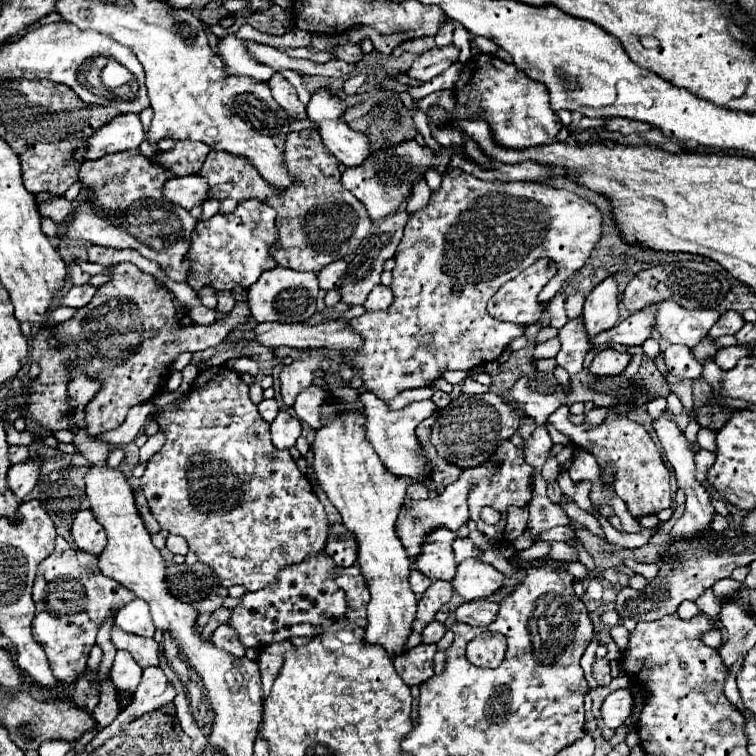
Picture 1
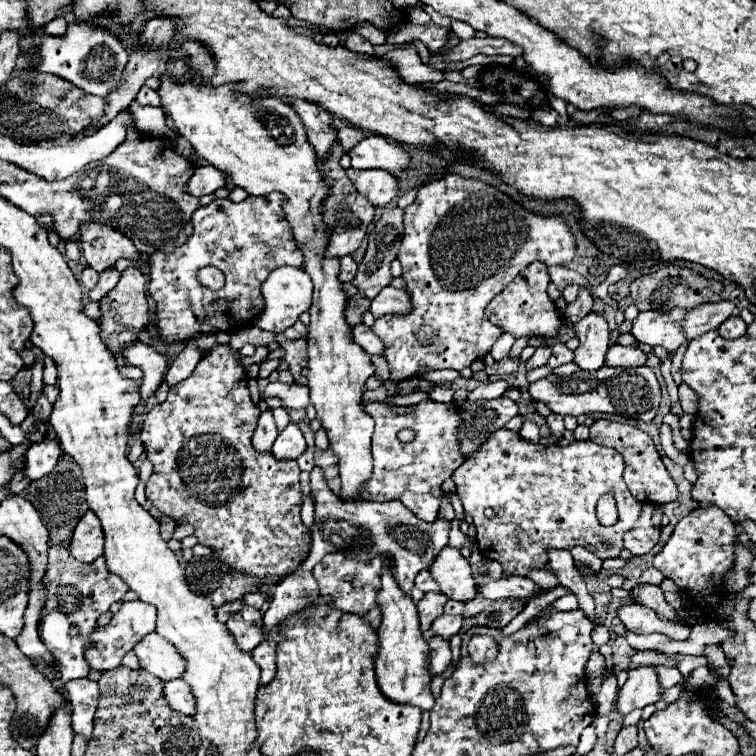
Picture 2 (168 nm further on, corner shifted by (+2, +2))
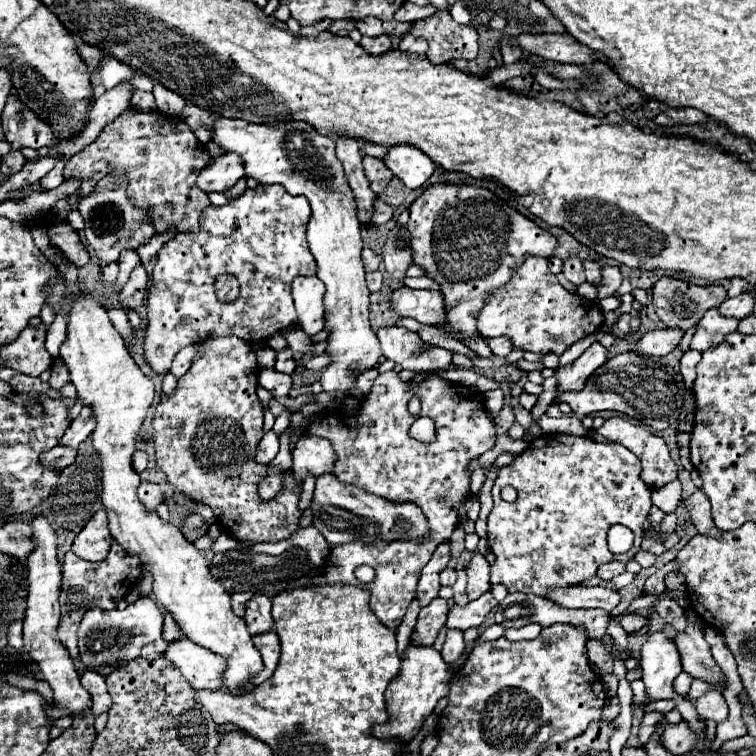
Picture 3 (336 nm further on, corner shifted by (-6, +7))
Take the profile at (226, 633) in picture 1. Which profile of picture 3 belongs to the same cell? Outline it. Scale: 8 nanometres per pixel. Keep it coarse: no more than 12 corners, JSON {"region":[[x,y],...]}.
{"region":[[254,595],[244,621],[252,637],[274,629],[272,599]]}

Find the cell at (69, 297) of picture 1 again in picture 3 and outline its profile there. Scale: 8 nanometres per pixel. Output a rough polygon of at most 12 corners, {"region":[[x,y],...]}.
{"region":[[136,251],[120,253],[120,273],[114,281],[114,291],[122,289],[130,271],[140,263]]}

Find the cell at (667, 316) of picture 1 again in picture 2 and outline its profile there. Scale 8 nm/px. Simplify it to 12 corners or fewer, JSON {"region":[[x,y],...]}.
{"region":[[732,302],[700,304],[682,328],[688,340],[716,330],[736,312]]}

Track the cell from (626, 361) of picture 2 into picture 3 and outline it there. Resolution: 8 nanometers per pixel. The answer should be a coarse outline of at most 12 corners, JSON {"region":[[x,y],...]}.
{"region":[[672,329],[648,331],[634,353],[668,355],[684,333]]}

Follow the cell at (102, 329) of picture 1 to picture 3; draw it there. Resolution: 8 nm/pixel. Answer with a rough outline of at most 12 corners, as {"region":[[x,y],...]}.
{"region":[[146,269],[130,273],[118,295],[124,311],[138,311],[144,305]]}

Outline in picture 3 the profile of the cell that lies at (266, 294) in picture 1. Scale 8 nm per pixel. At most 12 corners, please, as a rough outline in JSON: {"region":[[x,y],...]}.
{"region":[[296,277],[292,297],[298,325],[316,335],[324,325],[324,285]]}

